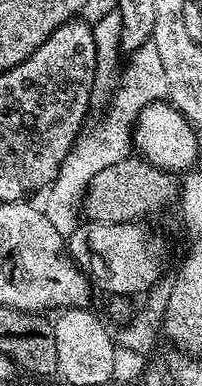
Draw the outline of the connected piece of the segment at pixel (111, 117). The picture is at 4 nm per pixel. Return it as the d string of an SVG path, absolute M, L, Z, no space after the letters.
M152 42L141 44L133 49L129 56L130 65L127 66L126 73L123 74L122 81L114 92L114 101L111 102L110 109L107 110L106 117L103 118L102 125L94 136L94 144L86 144L83 148L75 147L60 166L58 176L45 193L47 194L45 207L47 209L55 207L53 221L64 237L68 238L75 230L75 225L69 224L62 217L69 214L70 204L76 206L81 203L85 188L96 178L96 174L100 174L100 170L125 160L131 155L132 133L139 114L149 104L157 104L168 97L168 77L164 75L164 62L160 62L160 54L156 51L156 46Z

